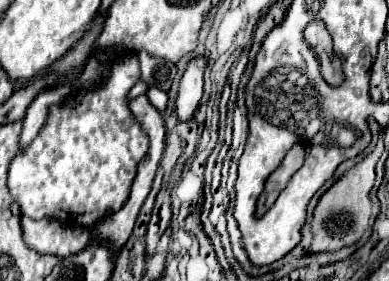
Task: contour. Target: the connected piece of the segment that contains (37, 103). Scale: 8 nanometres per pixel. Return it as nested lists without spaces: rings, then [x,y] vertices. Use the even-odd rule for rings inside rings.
[[[54,87],[50,91],[42,91],[34,101],[32,105],[28,107],[28,113],[24,117],[24,127],[22,127],[22,135],[20,135],[20,151],[24,151],[30,141],[38,135],[40,127],[44,125],[44,119],[48,117],[48,107],[54,105],[54,103],[62,103],[66,97],[70,95],[70,87]]]

